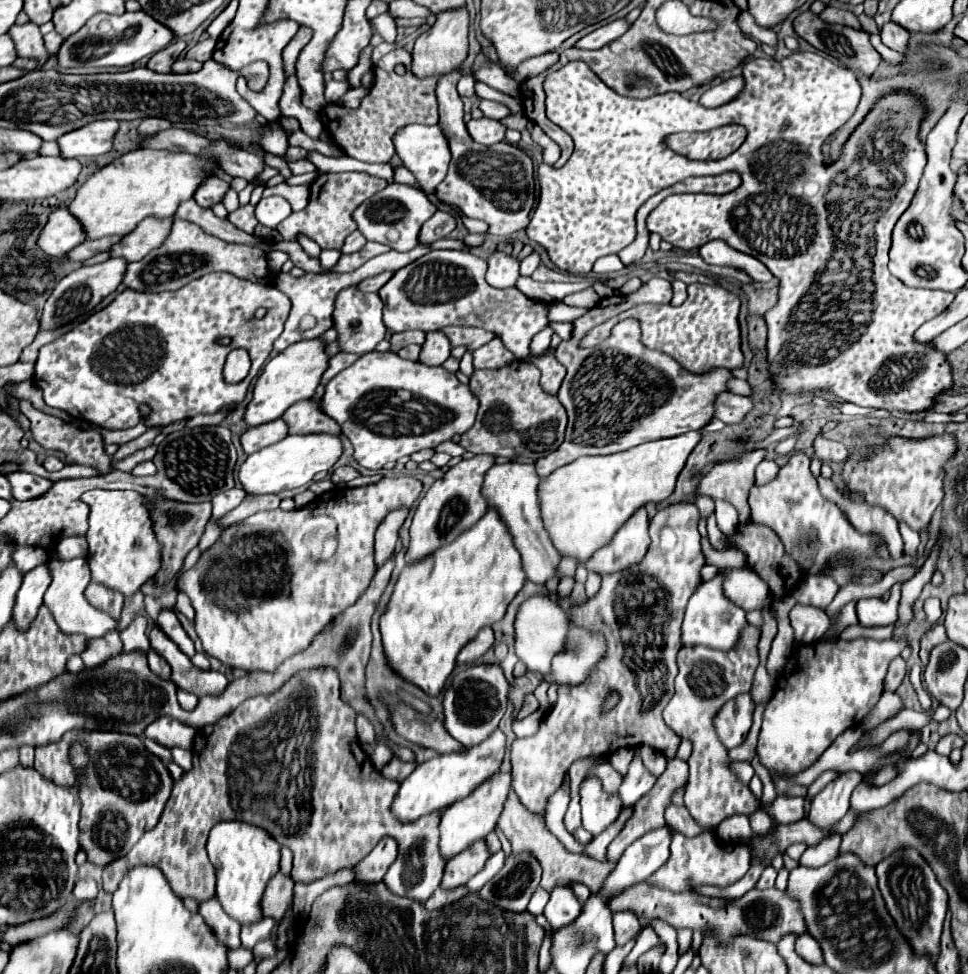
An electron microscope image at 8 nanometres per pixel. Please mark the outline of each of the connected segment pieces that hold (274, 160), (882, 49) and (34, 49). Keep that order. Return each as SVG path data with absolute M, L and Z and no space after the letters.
M264 153L265 162L268 166L276 168L279 173L287 180L292 176L288 167L288 163L279 157L268 157L268 153Z
M871 35L871 45L877 49L877 53L881 55L881 59L891 65L891 67L901 67L903 65L903 55L897 51L891 51L889 47L885 47L879 39L879 35Z
M27 21L23 25L15 23L9 29L9 37L15 41L19 57L37 57L39 63L43 63L49 57L49 53L43 47L43 35L41 35L39 27L33 25L31 21Z

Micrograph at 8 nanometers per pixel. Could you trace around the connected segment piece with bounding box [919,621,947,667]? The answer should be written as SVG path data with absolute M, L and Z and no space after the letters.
M939 621L937 625L933 625L931 631L927 631L921 639L921 661L923 661L923 667L927 667L929 663L929 653L933 649L933 645L939 645L939 643L945 643L947 641L947 631L945 631L945 625L943 621Z

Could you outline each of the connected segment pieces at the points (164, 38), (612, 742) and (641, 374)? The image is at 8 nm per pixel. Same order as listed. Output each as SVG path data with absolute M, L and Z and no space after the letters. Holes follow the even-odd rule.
M145 11L135 13L123 13L123 15L109 15L109 13L97 13L93 15L81 31L77 31L73 37L67 37L61 45L57 59L59 67L125 67L135 61L139 61L145 55L151 55L165 45L171 43L173 31L153 19Z
M673 503L661 509L651 519L649 529L653 541L645 561L619 573L603 575L601 589L595 597L571 605L573 623L603 635L607 651L583 683L559 685L557 703L549 709L535 735L515 739L511 745L513 789L531 813L545 815L547 799L559 789L565 771L579 757L607 755L621 747L637 745L649 745L667 759L675 757L679 737L665 725L661 711L673 697L673 679L677 675L675 657L681 649L685 603L701 583L699 569L705 565L697 521L699 511L691 503ZM637 581L641 581L641 597L635 591ZM663 581L669 581L669 587ZM609 689L617 689L621 701L613 711L601 715L599 707Z
M605 299L587 315L573 321L575 331L571 341L561 341L555 351L557 361L567 369L559 389L559 401L567 409L569 425L561 447L535 461L539 477L547 477L581 455L611 455L647 441L703 429L713 417L717 393L725 391L725 383L731 377L729 369L717 367L705 373L691 373L679 365L669 365L667 355L649 351L639 341L615 341L615 335L605 345L581 349L579 343L587 331L603 321Z

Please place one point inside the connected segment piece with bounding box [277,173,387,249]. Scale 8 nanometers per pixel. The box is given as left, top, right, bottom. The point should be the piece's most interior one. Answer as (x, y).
(327, 219)

